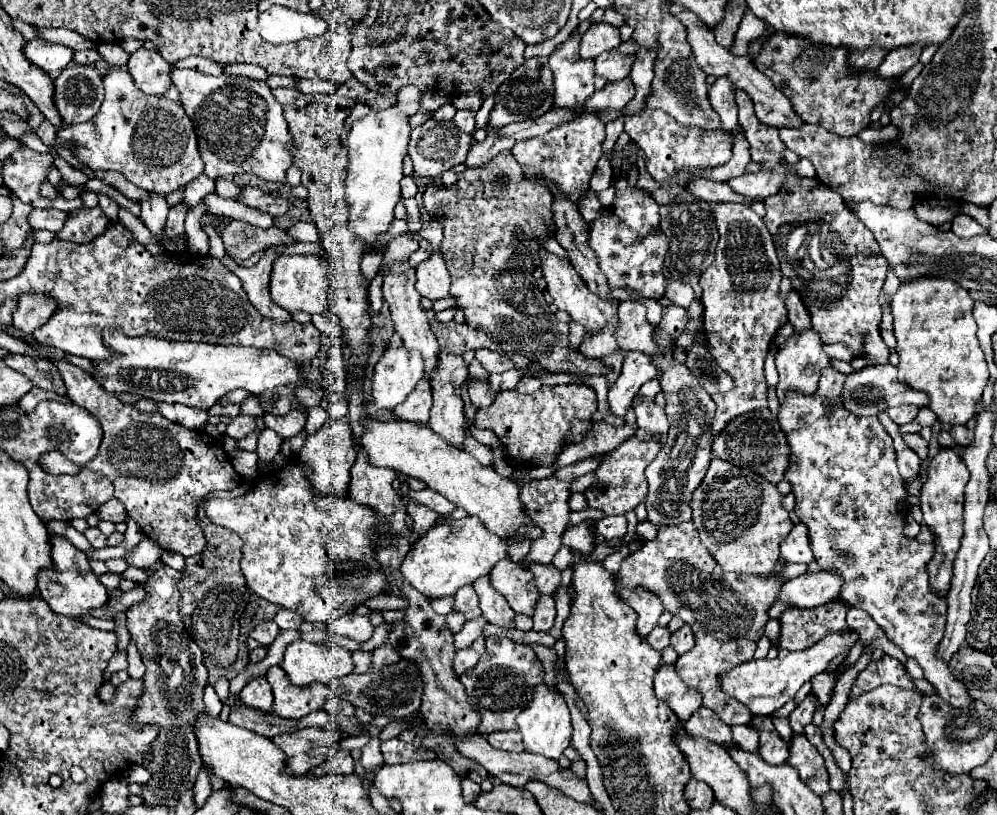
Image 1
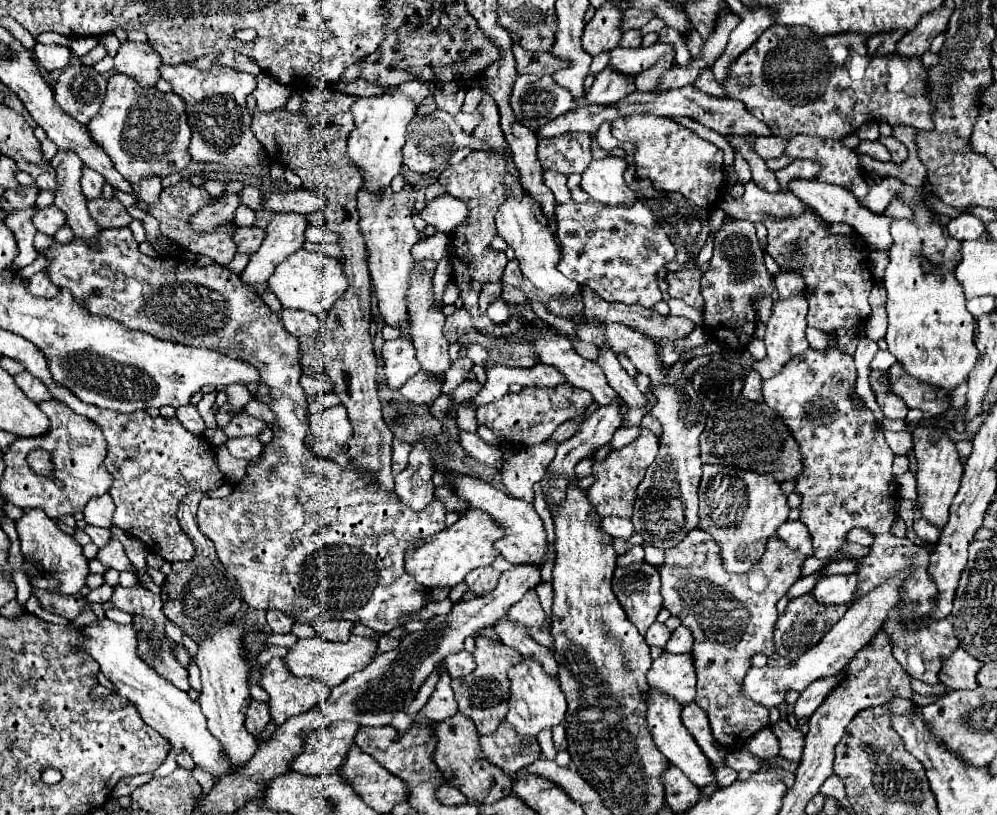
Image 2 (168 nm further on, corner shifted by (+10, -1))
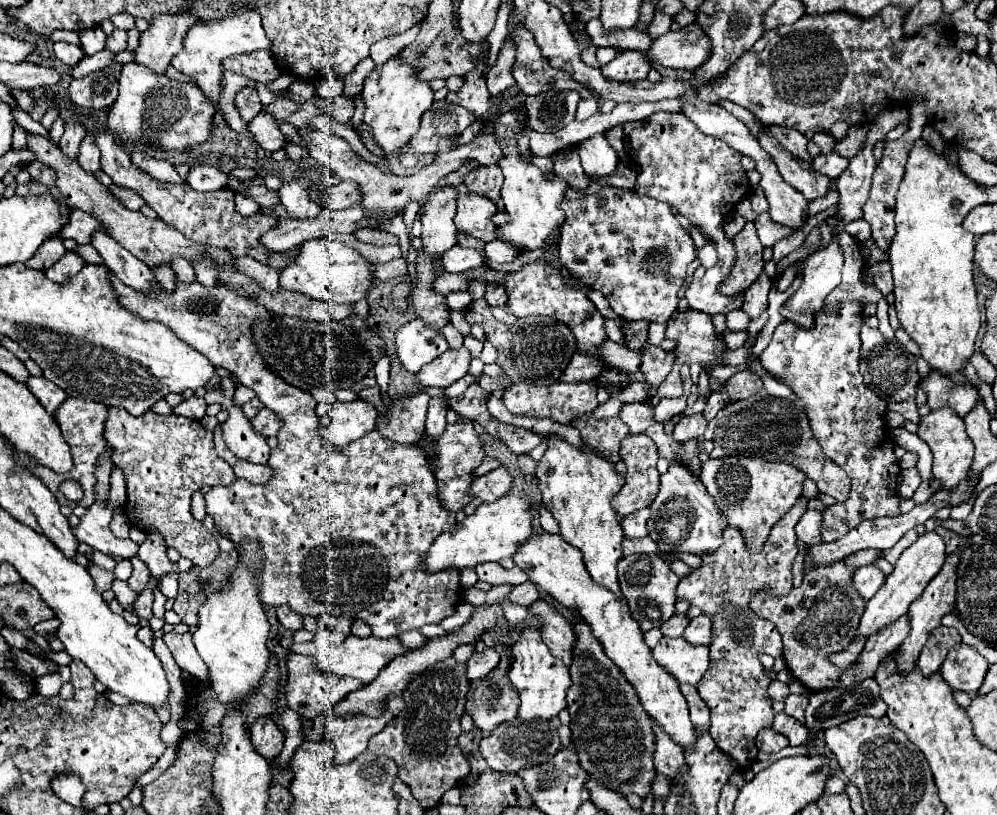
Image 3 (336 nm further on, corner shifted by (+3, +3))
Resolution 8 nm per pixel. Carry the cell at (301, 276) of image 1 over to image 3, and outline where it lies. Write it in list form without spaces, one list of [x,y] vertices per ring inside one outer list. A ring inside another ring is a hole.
[[[334,237],[312,239],[300,247],[300,253],[294,263],[280,271],[280,287],[302,293],[318,301],[334,303],[356,303],[366,297],[372,285],[372,267],[370,263],[354,249],[342,245]]]

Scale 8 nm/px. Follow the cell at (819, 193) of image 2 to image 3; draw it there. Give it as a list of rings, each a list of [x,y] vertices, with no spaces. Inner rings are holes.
[[[762,127],[762,133],[760,133],[758,141],[760,141],[762,149],[774,159],[780,175],[794,189],[798,189],[806,197],[806,201],[814,201],[818,197],[828,195],[830,185],[832,185],[830,177],[812,171],[810,165],[804,159],[794,157],[790,151],[784,151],[784,147],[780,147],[780,143],[772,135],[768,135],[764,127]]]

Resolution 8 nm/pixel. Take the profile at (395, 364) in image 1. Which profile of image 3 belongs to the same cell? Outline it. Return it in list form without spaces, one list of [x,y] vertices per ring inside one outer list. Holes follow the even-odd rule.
[[[410,321],[396,331],[396,351],[402,367],[410,373],[418,373],[426,363],[434,361],[448,349],[444,335],[432,333],[424,323]]]

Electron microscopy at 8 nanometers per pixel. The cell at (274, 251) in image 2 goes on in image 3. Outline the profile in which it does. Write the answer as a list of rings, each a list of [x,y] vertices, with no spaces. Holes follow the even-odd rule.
[[[290,181],[278,189],[280,201],[290,217],[310,219],[322,211],[320,203],[316,203],[316,199],[308,193],[310,189],[312,189],[310,181]]]

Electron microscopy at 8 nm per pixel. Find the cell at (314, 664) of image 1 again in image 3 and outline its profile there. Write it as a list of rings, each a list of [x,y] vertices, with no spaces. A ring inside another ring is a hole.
[[[348,635],[348,639],[344,639],[344,643],[340,647],[334,647],[334,645],[328,645],[328,647],[320,647],[318,649],[318,655],[316,657],[316,669],[318,671],[324,671],[324,673],[332,673],[332,675],[338,675],[338,677],[354,677],[362,683],[370,683],[382,667],[386,667],[392,657],[404,653],[406,649],[400,645],[400,641],[396,637],[392,639],[378,639],[378,637],[356,637],[356,635]]]

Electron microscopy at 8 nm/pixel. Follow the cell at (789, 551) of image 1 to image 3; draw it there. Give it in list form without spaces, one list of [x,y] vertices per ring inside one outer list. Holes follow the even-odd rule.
[[[806,511],[796,523],[796,535],[806,545],[818,545],[820,539],[820,511]]]

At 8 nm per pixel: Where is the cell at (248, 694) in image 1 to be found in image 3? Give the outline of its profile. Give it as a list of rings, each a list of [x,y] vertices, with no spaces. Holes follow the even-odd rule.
[[[260,715],[252,723],[250,739],[256,745],[256,751],[260,751],[260,755],[264,755],[266,759],[272,759],[282,751],[284,733],[278,729],[278,725],[272,721],[270,715]]]

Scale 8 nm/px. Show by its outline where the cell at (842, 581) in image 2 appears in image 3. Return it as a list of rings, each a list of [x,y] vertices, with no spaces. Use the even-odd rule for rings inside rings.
[[[866,565],[866,567],[856,569],[856,573],[852,577],[852,585],[858,591],[858,595],[864,601],[868,601],[872,595],[876,595],[876,591],[880,589],[880,583],[884,583],[884,579],[886,579],[886,575],[878,567]]]

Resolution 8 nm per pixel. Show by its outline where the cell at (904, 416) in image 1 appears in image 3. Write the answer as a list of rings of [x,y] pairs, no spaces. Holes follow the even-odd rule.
[[[862,325],[862,349],[860,349],[860,375],[864,377],[864,383],[868,389],[876,391],[880,399],[888,403],[888,409],[900,413],[904,419],[920,423],[920,415],[914,403],[916,387],[918,387],[918,369],[916,369],[916,357],[902,349],[902,345],[894,341],[886,341],[878,329],[870,329]]]

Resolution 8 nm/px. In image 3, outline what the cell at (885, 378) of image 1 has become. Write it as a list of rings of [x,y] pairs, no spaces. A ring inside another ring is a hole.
[[[930,371],[926,377],[920,377],[920,387],[928,397],[930,409],[952,407],[960,417],[964,417],[978,401],[978,391],[972,385],[952,383],[938,371]]]

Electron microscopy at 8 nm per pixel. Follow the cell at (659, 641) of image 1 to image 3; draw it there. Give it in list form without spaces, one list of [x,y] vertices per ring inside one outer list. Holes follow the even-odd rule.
[[[672,615],[664,625],[662,625],[662,635],[664,637],[682,637],[682,633],[684,633],[684,629],[688,627],[688,619],[686,619],[686,615]]]

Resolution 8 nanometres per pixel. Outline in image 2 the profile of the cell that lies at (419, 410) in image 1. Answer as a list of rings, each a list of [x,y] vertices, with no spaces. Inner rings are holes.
[[[419,371],[415,377],[411,377],[405,387],[401,387],[401,393],[407,401],[413,401],[417,405],[431,405],[441,393],[443,393],[443,381],[437,383],[433,375],[425,375],[425,371]]]

